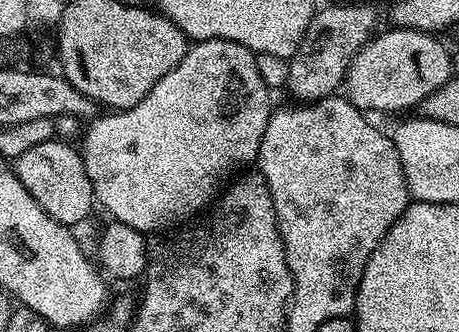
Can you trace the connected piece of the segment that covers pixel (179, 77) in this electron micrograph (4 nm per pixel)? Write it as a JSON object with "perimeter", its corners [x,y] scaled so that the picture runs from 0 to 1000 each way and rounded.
{"perimeter":[[[438,120],[418,130],[410,142],[403,175],[394,175],[394,187],[377,211],[368,211],[368,223],[359,223],[359,235],[351,235],[351,247],[342,247],[342,259],[333,259],[333,271],[325,271],[325,283],[316,283],[316,295],[307,295],[307,307],[298,307],[285,325],[253,334],[248,343],[224,343],[233,349],[209,346],[192,370],[200,373],[192,380],[190,401],[181,410],[176,467],[185,500],[185,524],[194,524],[194,548],[207,575],[214,623],[218,630],[224,623],[235,639],[235,654],[242,663],[264,669],[272,681],[290,681],[290,693],[314,705],[346,699],[353,687],[375,684],[373,690],[379,690],[383,681],[431,654],[471,599],[481,557],[497,539],[492,530],[501,518],[514,515],[512,521],[519,521],[523,515],[519,506],[527,494],[538,494],[545,482],[549,491],[564,467],[569,416],[586,380],[595,310],[590,313],[590,277],[582,268],[580,247],[573,244],[573,217],[564,208],[562,187],[566,190],[558,160],[542,154],[540,145],[525,139],[516,127]]]}

